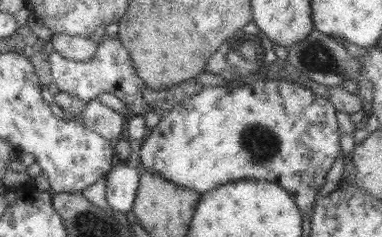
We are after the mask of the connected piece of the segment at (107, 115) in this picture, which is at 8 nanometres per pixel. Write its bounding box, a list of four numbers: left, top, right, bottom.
[81,98,126,141]

